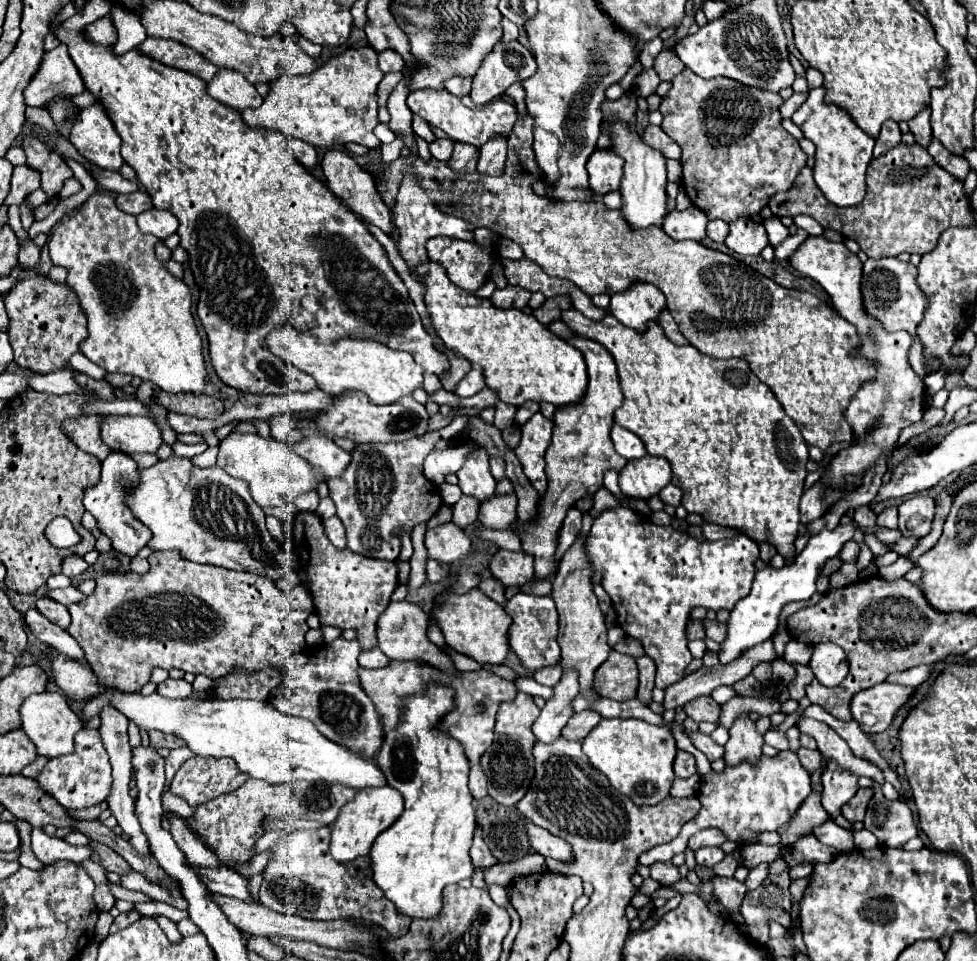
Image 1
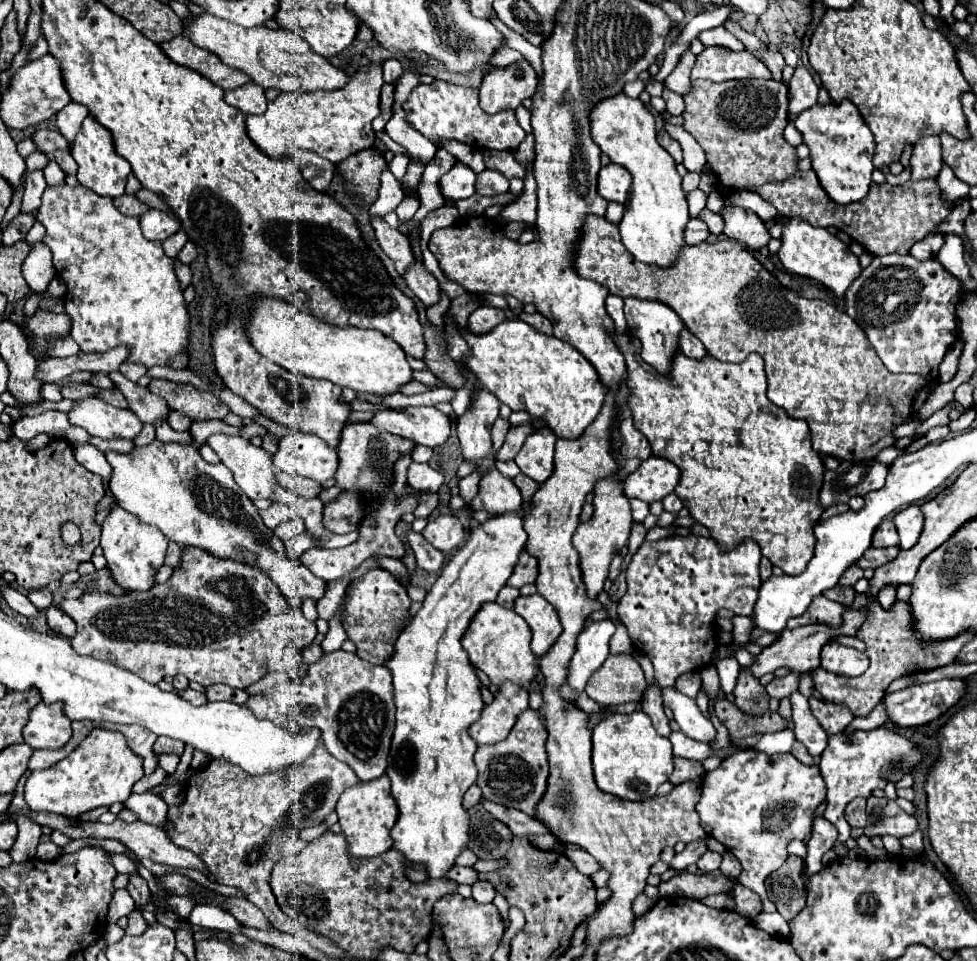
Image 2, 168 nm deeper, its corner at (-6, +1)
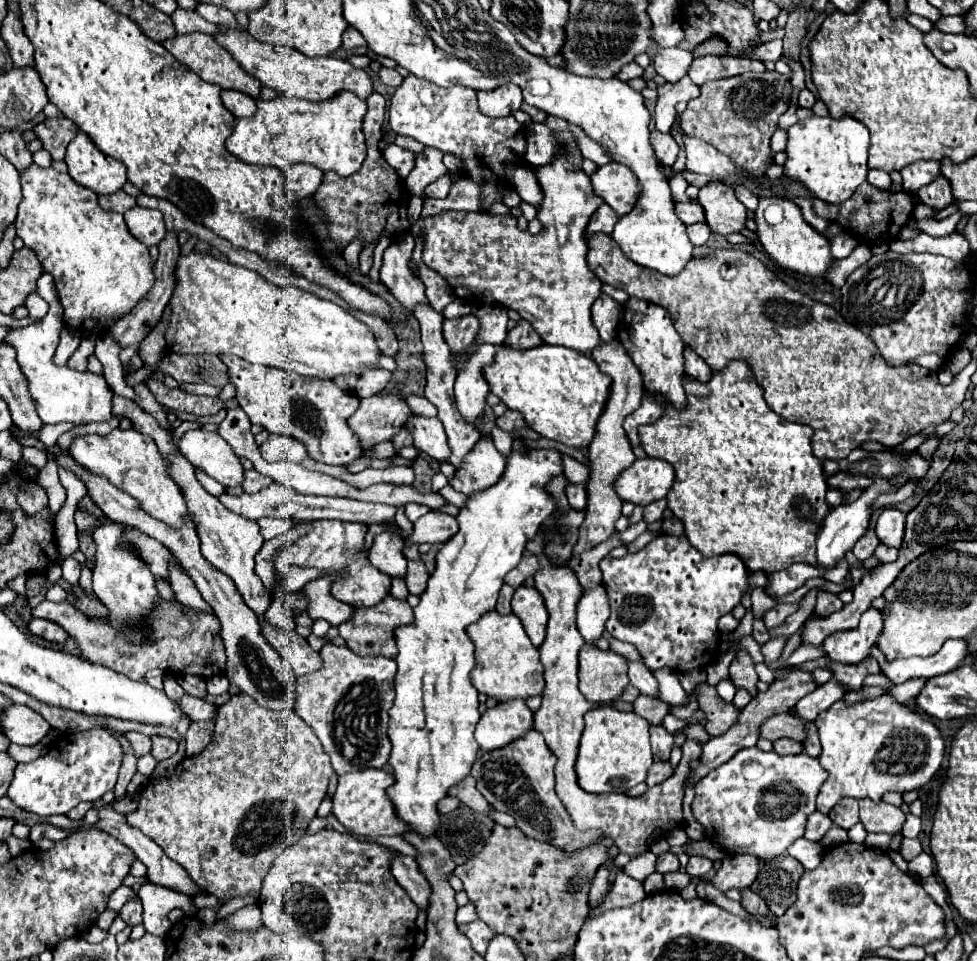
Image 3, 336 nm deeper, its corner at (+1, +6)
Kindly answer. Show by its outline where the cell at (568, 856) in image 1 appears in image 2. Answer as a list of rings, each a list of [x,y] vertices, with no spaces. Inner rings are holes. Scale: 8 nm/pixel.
[[[481,799],[481,805],[483,805],[485,811],[491,813],[497,821],[505,823],[505,825],[511,829],[513,835],[529,837],[529,835],[545,835],[545,833],[549,833],[547,827],[545,827],[541,821],[525,815],[525,813],[519,811],[519,809],[503,807],[503,805],[491,803],[491,801],[487,801],[487,799]]]

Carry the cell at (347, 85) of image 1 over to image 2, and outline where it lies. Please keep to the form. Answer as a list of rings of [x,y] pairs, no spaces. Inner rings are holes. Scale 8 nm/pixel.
[[[381,65],[359,69],[349,77],[349,87],[339,91],[315,91],[311,95],[279,93],[259,117],[245,119],[253,145],[271,159],[297,157],[301,151],[315,151],[331,163],[341,163],[349,155],[375,145],[371,121],[379,115],[379,91],[383,85]]]

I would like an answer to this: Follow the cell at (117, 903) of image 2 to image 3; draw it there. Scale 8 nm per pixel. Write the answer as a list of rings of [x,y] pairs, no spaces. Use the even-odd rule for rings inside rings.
[[[122,885],[110,895],[107,907],[115,912],[119,912],[122,906],[134,896],[136,896],[136,893],[132,888]]]

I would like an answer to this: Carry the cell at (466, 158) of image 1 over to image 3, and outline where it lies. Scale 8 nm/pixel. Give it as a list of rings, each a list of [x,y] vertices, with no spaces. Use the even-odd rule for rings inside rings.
[[[442,174],[436,182],[432,182],[432,184],[424,190],[424,196],[428,196],[428,198],[446,198],[448,192],[450,192],[450,186],[452,186],[450,174]]]

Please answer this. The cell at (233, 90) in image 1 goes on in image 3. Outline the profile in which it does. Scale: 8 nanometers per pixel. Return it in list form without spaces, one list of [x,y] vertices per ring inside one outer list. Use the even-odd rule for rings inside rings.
[[[222,90],[222,102],[236,118],[252,116],[256,112],[256,100],[238,90]]]

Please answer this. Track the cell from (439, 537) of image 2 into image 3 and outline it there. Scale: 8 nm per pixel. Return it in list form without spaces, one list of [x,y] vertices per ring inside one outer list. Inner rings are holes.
[[[430,510],[428,514],[424,514],[414,522],[414,530],[404,540],[404,546],[422,544],[422,542],[444,544],[456,534],[456,530],[458,530],[458,522],[454,516],[444,514],[440,510]]]

